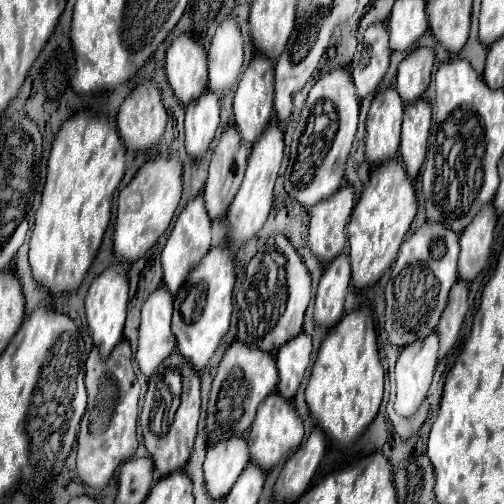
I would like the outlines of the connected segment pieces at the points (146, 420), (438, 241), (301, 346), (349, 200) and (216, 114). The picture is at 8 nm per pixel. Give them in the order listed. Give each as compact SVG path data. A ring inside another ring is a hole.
M172 352L150 378L144 408L140 414L144 446L150 452L154 466L162 476L184 468L184 464L188 462L196 438L198 416L200 416L200 374L192 368L192 364L188 364L184 356Z
M426 222L402 242L386 288L386 334L390 344L404 348L416 340L424 340L436 330L448 292L458 280L458 252L458 236L436 222Z
M298 334L290 342L286 342L276 356L276 366L280 372L280 382L278 382L278 394L286 400L292 400L304 372L310 364L310 352L312 352L312 338L308 334Z
M340 188L332 198L318 202L310 210L308 248L322 262L328 264L346 246L346 226L354 208L354 190Z
M204 92L196 102L186 108L186 152L202 160L210 150L216 128L220 124L220 96L214 92Z

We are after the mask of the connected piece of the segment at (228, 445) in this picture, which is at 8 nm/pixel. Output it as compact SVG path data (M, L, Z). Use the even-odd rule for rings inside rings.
M230 438L208 448L204 462L204 480L208 496L220 500L234 486L242 470L248 466L250 454L244 438Z

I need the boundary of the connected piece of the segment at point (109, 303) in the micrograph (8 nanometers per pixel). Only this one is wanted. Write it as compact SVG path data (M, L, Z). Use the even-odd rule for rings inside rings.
M122 266L106 268L94 282L86 294L86 320L92 330L92 338L102 358L108 358L112 348L122 340L122 330L126 322L126 306L128 306L128 278Z

